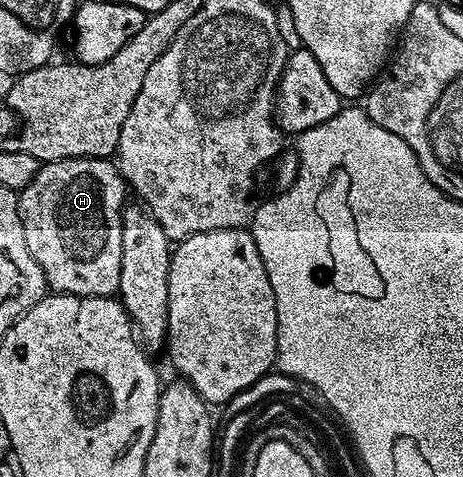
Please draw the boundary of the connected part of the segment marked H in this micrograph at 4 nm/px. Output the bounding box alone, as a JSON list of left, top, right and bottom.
[18,158,125,297]

